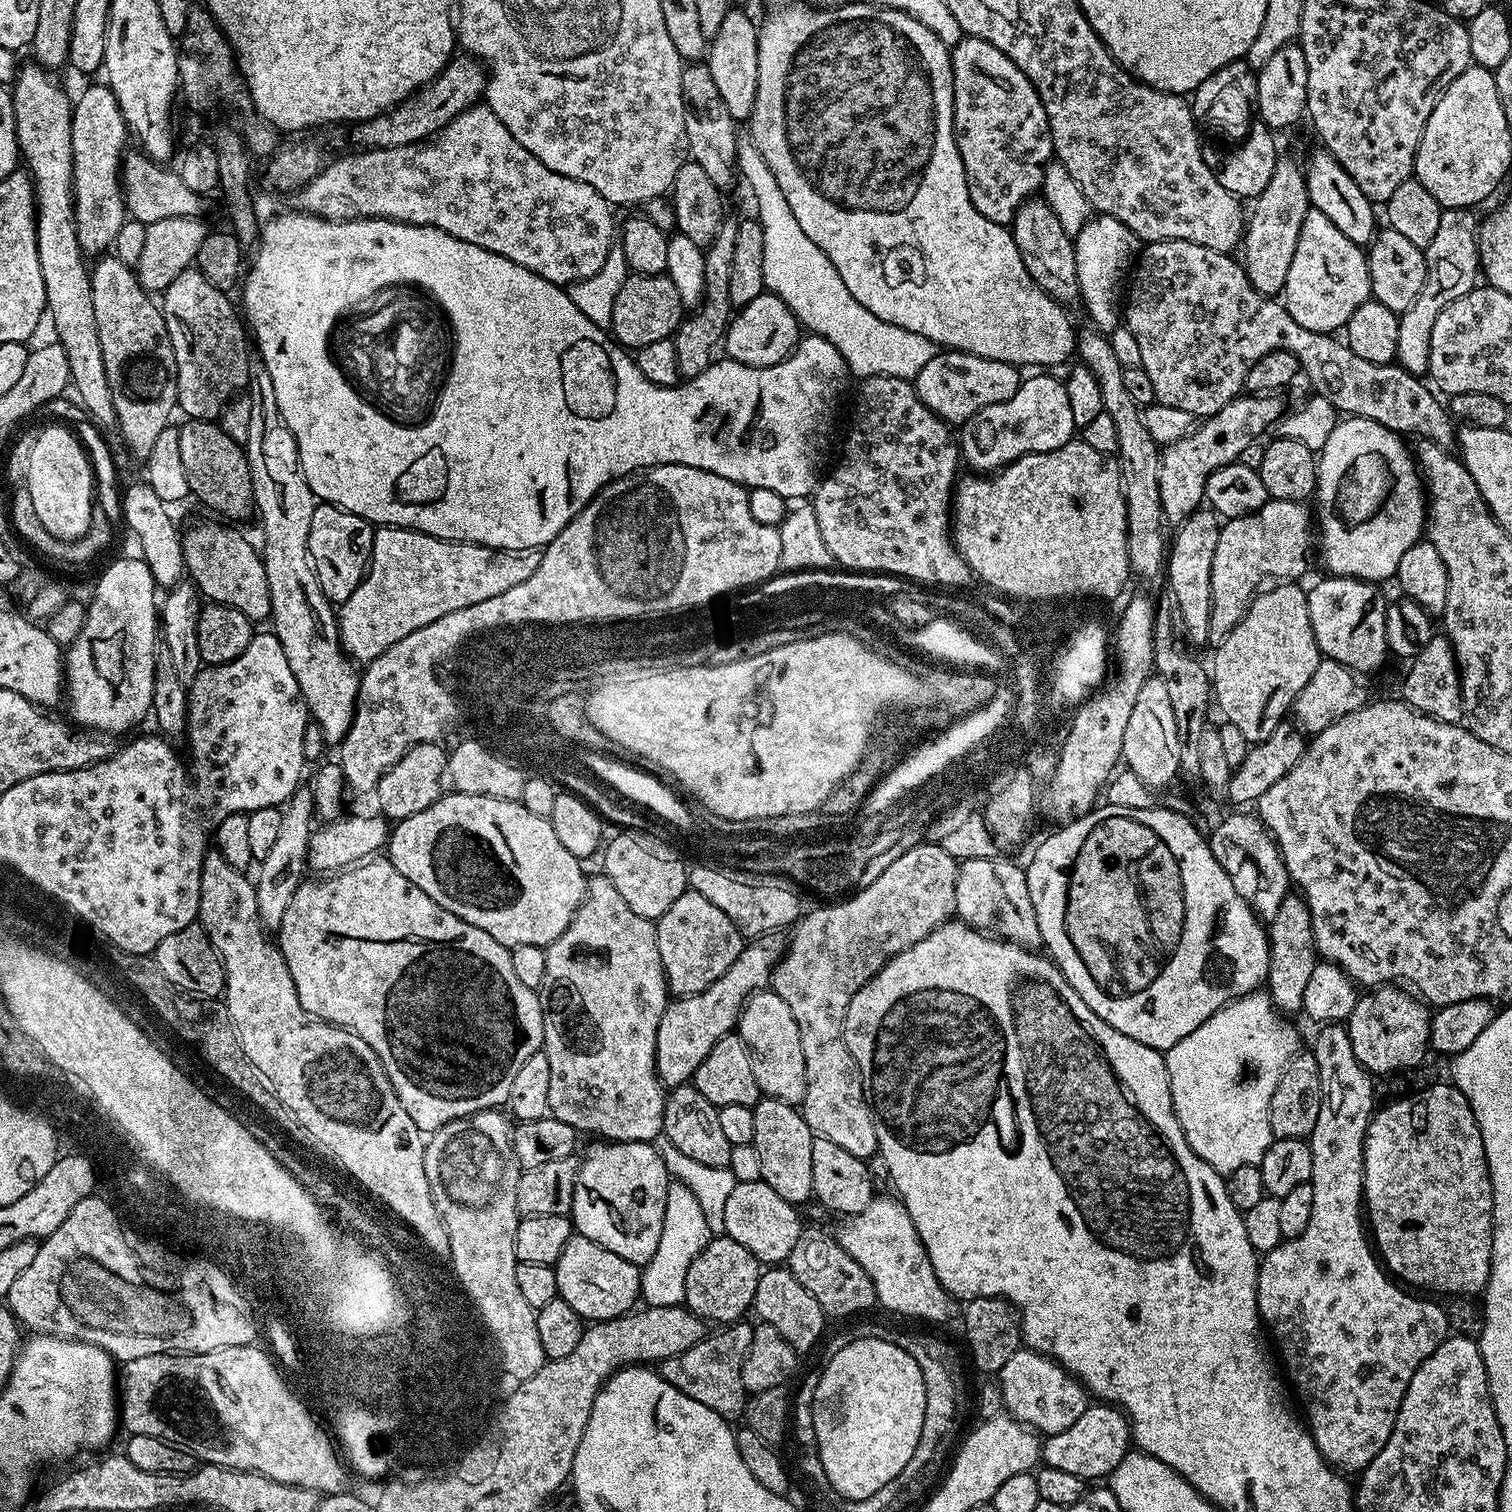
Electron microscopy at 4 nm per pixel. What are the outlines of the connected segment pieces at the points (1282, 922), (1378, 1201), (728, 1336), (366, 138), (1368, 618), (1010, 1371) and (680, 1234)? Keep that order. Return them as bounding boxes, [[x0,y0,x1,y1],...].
[[1266,894,1318,1013],[1363,1082,1493,1298],[659,1322,753,1422],[348,65,487,152],[1307,576,1390,673],[998,1346,1090,1436],[640,1183,713,1307]]

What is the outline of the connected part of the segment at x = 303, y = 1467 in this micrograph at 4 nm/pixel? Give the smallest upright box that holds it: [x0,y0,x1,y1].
[118,1343,350,1494]

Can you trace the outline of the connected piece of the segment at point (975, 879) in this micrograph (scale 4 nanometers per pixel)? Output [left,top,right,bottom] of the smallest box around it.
[955,855,1042,950]

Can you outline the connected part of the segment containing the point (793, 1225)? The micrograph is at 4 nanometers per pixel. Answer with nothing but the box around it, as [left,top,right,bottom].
[723,1180,802,1266]

